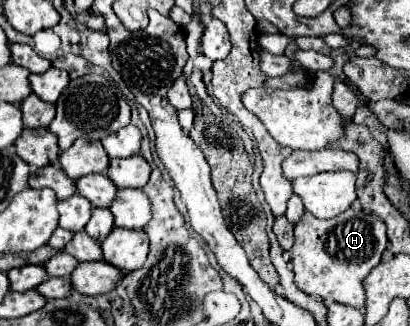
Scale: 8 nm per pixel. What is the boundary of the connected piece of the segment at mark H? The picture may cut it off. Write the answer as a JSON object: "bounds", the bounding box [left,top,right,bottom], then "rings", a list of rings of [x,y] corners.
{"bounds":[291,208,385,310],"rings":[[[349,208],[331,220],[319,220],[305,212],[295,226],[295,244],[291,248],[295,284],[309,296],[363,310],[365,290],[361,282],[379,264],[385,246],[385,224],[373,214]]]}

